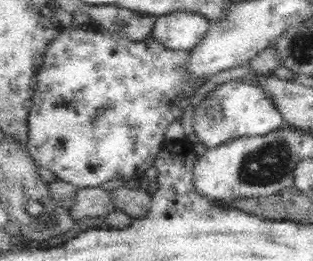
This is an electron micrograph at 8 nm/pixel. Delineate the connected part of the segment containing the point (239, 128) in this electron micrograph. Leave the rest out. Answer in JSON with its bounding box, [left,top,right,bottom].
[192,80,284,148]

